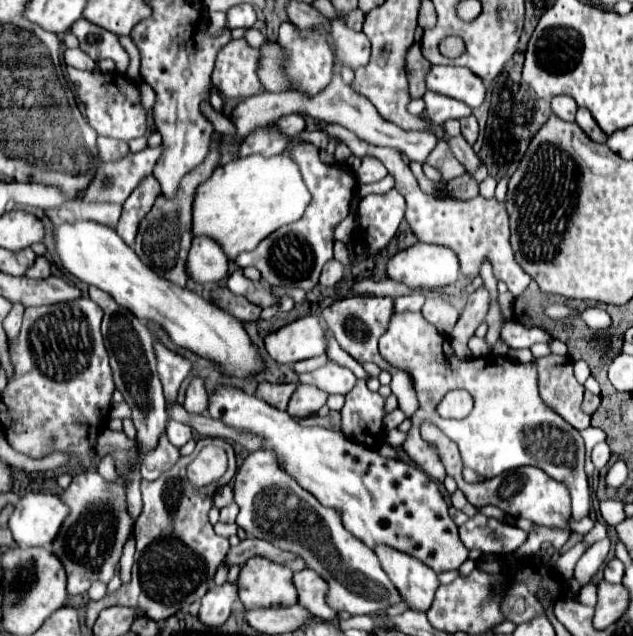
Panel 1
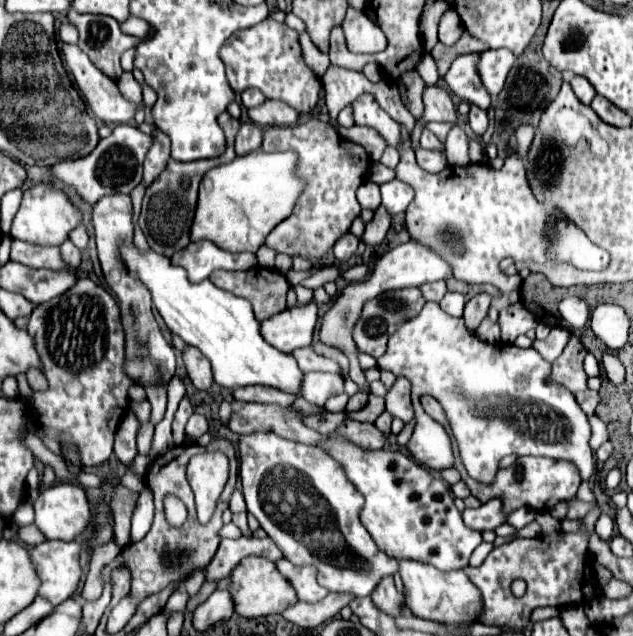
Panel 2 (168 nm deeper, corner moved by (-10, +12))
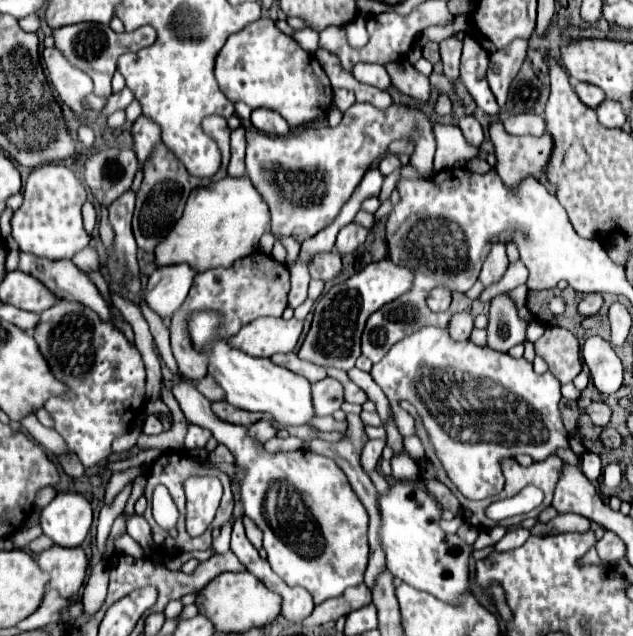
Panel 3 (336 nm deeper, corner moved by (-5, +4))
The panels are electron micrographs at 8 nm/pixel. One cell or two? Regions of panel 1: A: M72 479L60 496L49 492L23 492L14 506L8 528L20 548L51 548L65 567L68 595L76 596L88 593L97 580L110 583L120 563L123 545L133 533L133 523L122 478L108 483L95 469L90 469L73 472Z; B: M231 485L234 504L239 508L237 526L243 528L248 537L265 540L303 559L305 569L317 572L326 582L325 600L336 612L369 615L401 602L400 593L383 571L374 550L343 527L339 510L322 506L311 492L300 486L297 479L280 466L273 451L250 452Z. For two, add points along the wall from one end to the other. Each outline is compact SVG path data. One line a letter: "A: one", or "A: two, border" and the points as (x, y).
A: two, border (60, 496), (69, 512), (51, 542), (51, 547)
B: one

